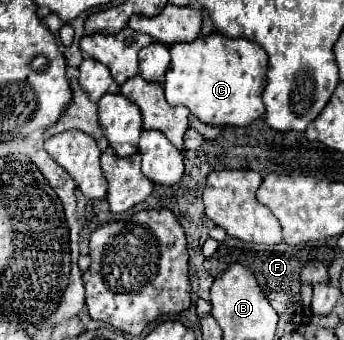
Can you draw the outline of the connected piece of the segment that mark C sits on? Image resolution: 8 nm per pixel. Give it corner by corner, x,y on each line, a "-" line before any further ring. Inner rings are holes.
213,33
197,37
191,43
173,45
169,47
169,53
171,63
163,81
169,105
183,105
199,121
217,127
243,127
263,117
265,107
261,93
265,89
265,69
269,57
259,45
247,39
231,39
221,33

